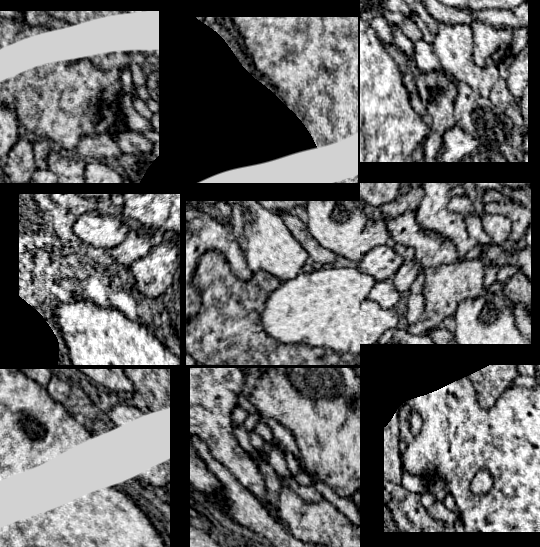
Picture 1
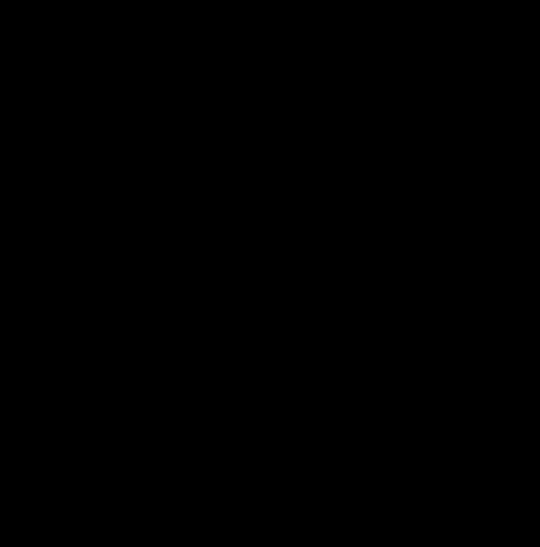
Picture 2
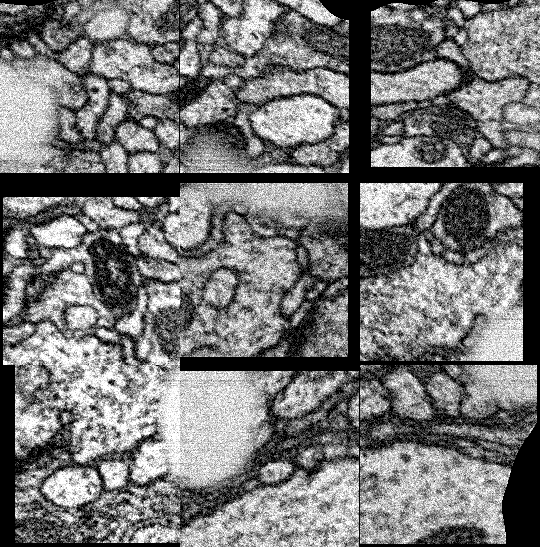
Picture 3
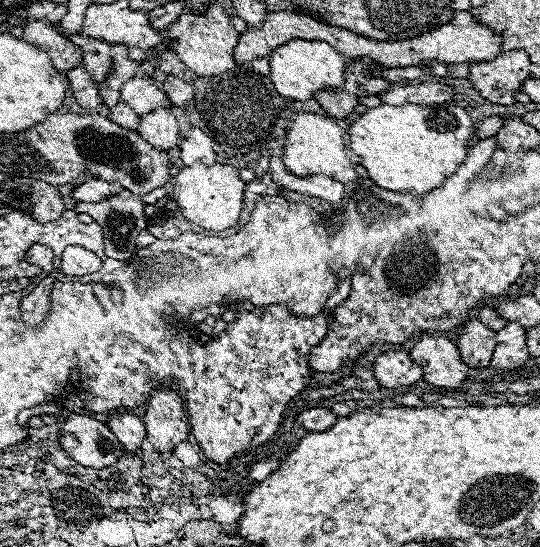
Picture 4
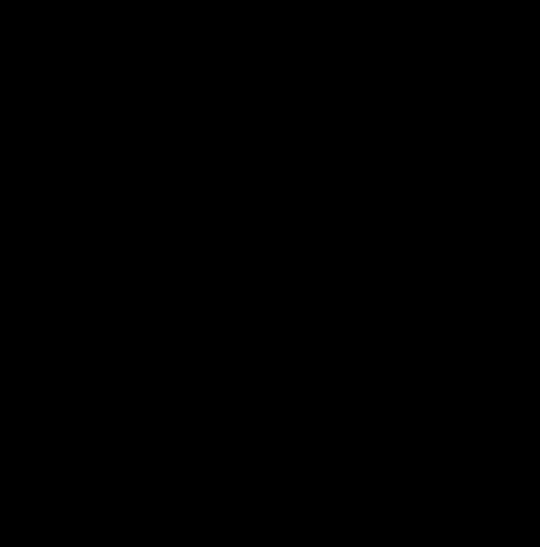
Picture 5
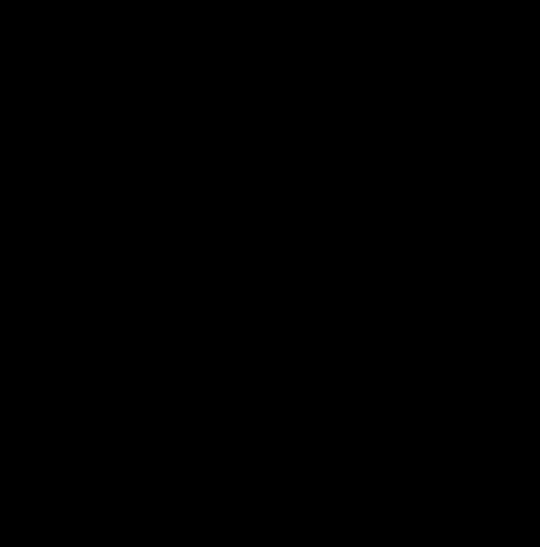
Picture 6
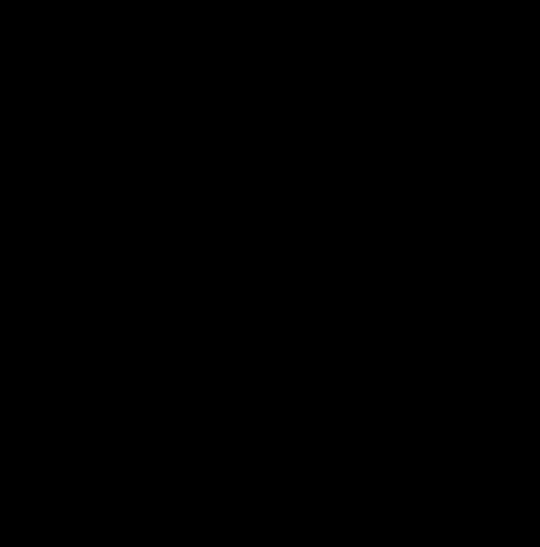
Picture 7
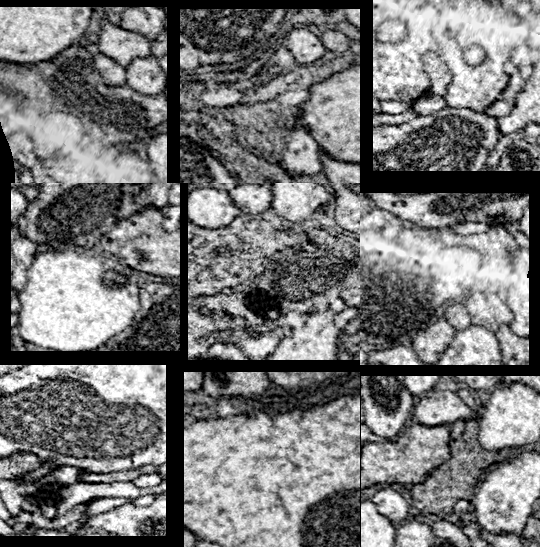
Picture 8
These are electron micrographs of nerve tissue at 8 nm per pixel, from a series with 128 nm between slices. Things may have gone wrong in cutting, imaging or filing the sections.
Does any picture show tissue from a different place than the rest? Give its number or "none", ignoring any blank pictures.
none

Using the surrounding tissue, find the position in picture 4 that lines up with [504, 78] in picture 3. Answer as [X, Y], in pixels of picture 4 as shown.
[511, 40]

